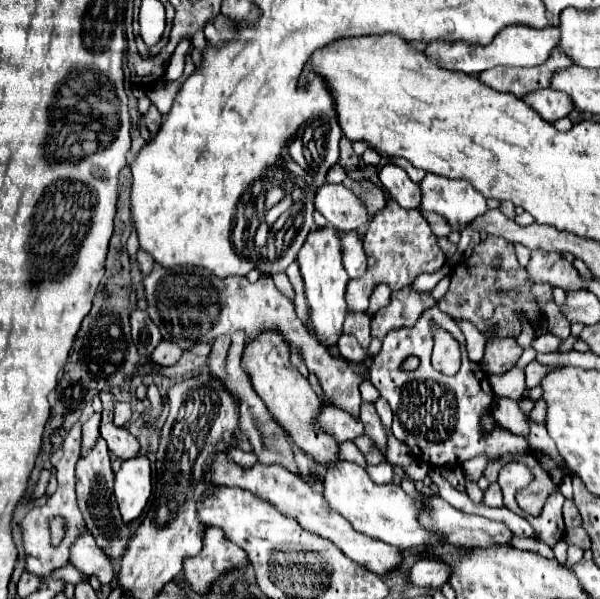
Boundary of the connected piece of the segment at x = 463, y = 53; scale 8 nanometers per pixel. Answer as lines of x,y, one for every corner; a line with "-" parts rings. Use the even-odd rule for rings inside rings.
509,25
503,29
489,45
467,43
467,41
433,41
427,45
425,55
433,61
441,57
441,65
445,69
463,71
467,75
479,75
485,69
493,69
497,65
505,67
535,67
545,63
551,57
551,51
559,47
559,29
531,29
527,25

